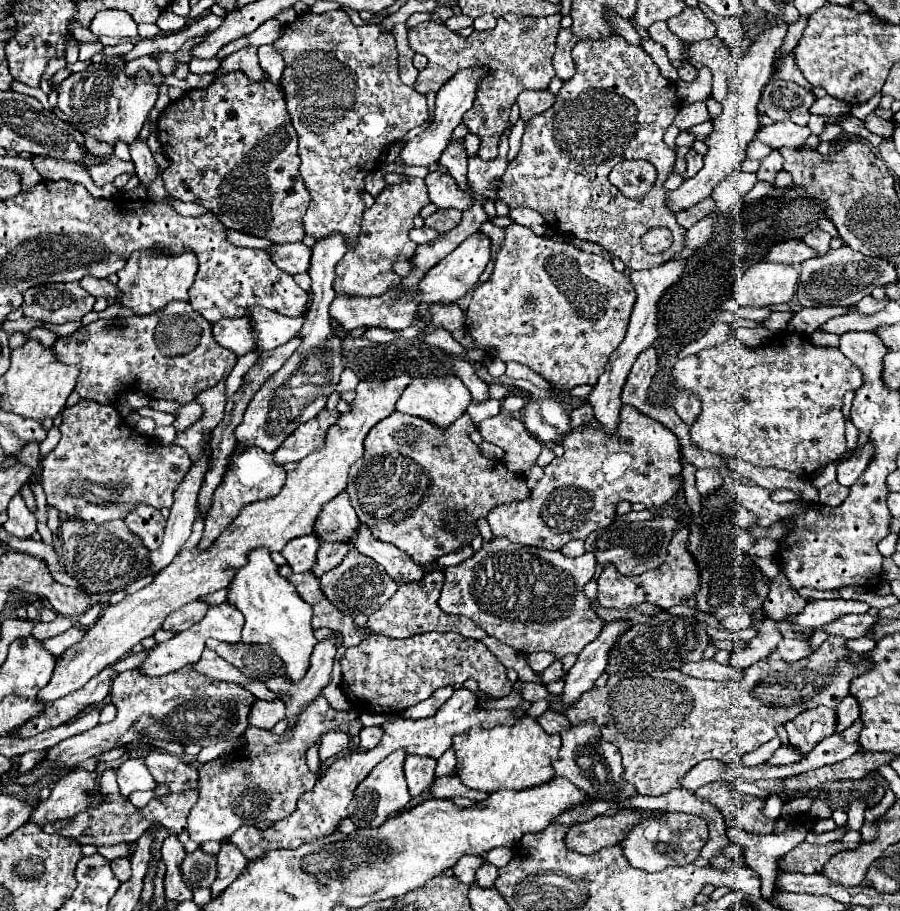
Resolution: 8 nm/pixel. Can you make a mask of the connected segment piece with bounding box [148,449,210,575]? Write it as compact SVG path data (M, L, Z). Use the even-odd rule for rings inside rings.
M206 449L202 459L190 467L190 471L186 473L180 487L174 493L174 505L170 507L164 541L156 551L150 553L150 565L148 565L150 575L160 573L176 557L176 553L192 533L192 523L196 519L198 491L202 487L202 479L208 467L208 455L210 449Z

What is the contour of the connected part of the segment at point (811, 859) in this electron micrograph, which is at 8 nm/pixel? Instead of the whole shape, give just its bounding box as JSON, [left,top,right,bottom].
[780,831,860,873]

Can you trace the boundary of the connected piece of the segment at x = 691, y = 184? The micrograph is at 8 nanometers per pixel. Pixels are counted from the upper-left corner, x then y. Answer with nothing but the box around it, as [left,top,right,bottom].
[666,19,786,213]

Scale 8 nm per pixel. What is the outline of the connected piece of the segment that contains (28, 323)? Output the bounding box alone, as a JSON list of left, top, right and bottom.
[2,317,40,331]

